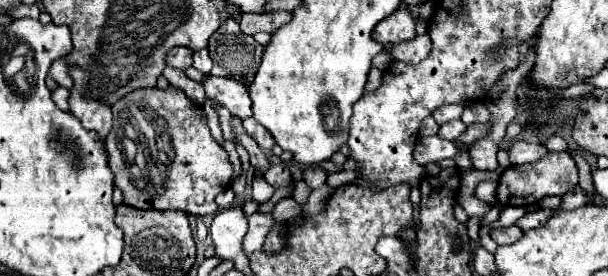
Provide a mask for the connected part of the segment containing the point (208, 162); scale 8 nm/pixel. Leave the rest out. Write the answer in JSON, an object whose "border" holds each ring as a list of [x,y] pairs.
{"border":[[[168,86],[164,90],[144,88],[134,90],[116,102],[112,114],[114,128],[112,134],[108,134],[104,146],[108,154],[108,166],[114,174],[114,186],[122,190],[124,204],[140,210],[182,210],[194,216],[208,216],[218,212],[214,198],[228,188],[234,172],[226,150],[212,138],[206,124],[206,112],[200,104],[194,104],[176,86]]]}

